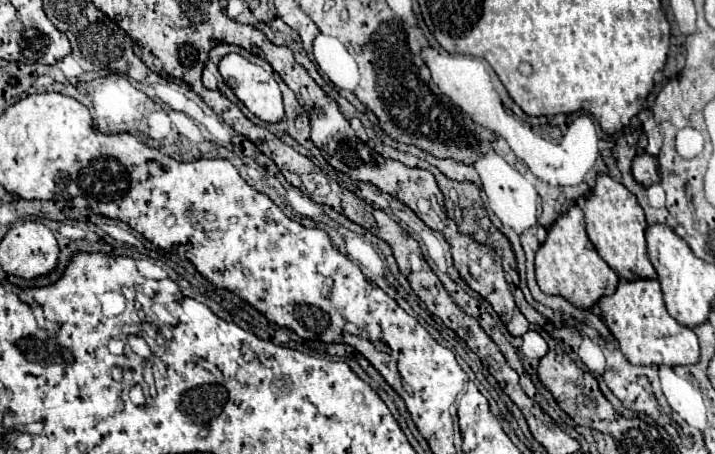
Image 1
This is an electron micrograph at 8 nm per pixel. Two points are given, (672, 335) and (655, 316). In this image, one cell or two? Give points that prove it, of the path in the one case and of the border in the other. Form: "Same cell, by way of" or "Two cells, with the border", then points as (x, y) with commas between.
Same cell, by way of (666, 323)

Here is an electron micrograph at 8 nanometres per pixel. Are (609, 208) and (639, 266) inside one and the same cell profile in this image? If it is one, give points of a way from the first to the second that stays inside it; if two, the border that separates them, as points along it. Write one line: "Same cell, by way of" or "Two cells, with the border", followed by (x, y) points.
Same cell, by way of (639, 251)

